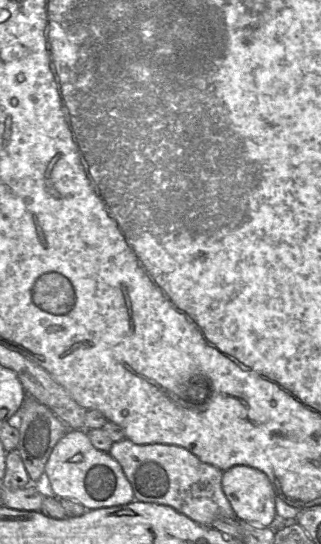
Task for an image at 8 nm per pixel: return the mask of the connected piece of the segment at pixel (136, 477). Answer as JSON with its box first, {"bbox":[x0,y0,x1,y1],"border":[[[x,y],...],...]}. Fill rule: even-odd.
{"bbox":[108,438,236,527],"border":[[[124,438],[121,441],[113,442],[108,453],[121,465],[132,486],[136,500],[169,506],[196,523],[207,527],[211,527],[212,522],[218,517],[236,518],[222,489],[224,472],[215,466],[202,462],[189,450],[169,444],[135,444]]]}

